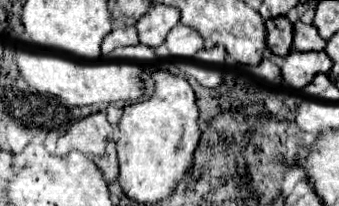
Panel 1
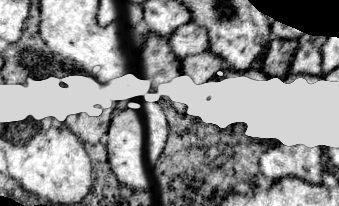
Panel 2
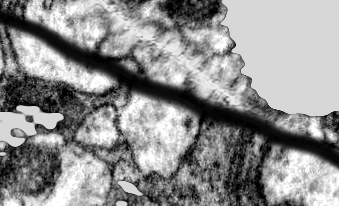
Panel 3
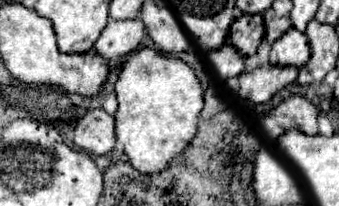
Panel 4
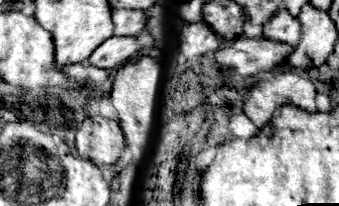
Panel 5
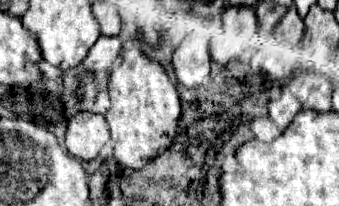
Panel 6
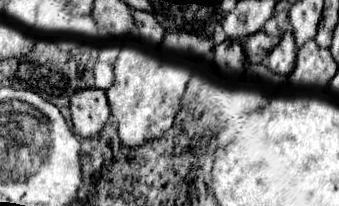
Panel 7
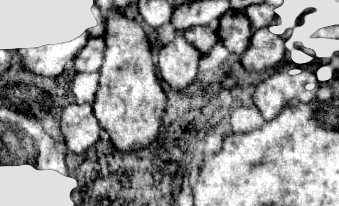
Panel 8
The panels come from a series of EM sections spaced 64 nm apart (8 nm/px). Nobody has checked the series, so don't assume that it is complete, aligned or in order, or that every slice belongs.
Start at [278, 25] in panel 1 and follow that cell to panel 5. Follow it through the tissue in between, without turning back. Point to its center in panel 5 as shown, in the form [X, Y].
[225, 16]

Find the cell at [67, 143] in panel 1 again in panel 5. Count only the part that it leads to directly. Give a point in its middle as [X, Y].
[101, 141]

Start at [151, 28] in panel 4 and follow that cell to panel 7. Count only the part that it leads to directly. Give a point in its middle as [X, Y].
[116, 20]

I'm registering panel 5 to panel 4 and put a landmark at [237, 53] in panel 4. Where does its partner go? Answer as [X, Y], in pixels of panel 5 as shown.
[221, 34]

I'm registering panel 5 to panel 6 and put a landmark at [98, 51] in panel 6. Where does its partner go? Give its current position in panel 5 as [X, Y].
[102, 50]

